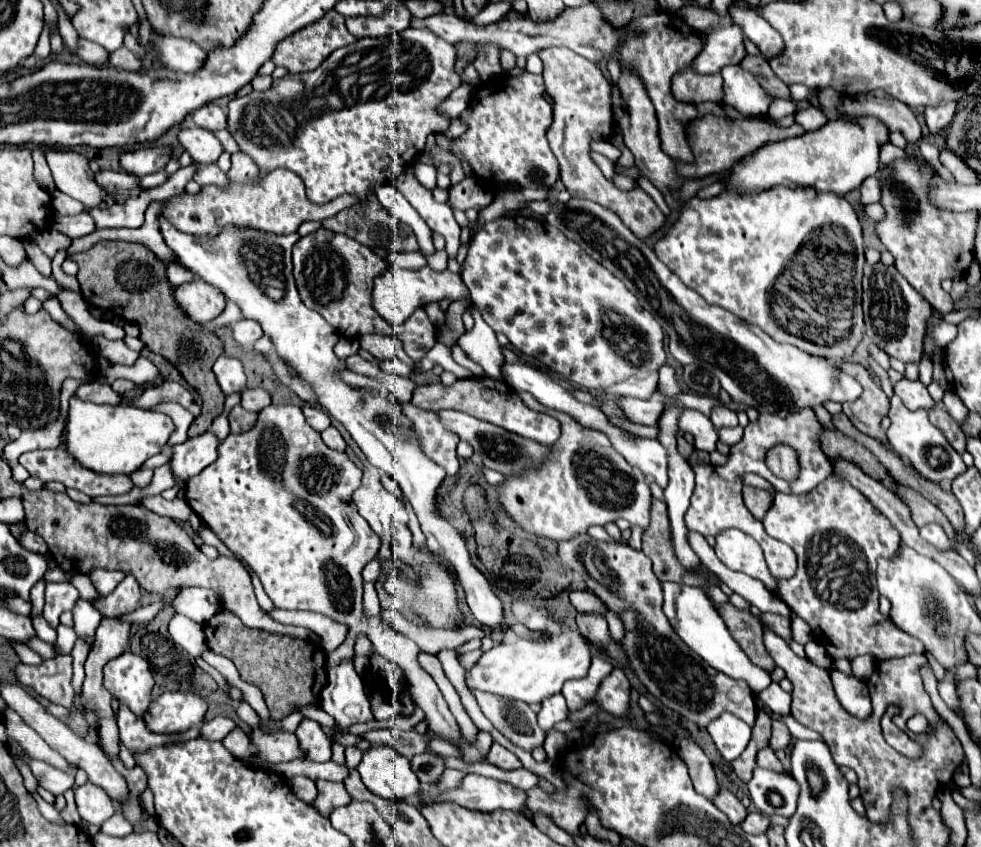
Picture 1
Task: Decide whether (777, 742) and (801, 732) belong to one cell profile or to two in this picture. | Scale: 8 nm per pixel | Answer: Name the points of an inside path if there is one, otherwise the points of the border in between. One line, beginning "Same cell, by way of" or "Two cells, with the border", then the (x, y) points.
Two cells, with the border (772, 719), (783, 720), (783, 722), (785, 722), (785, 724), (787, 725), (787, 728), (789, 728), (789, 732), (791, 733), (793, 740)

